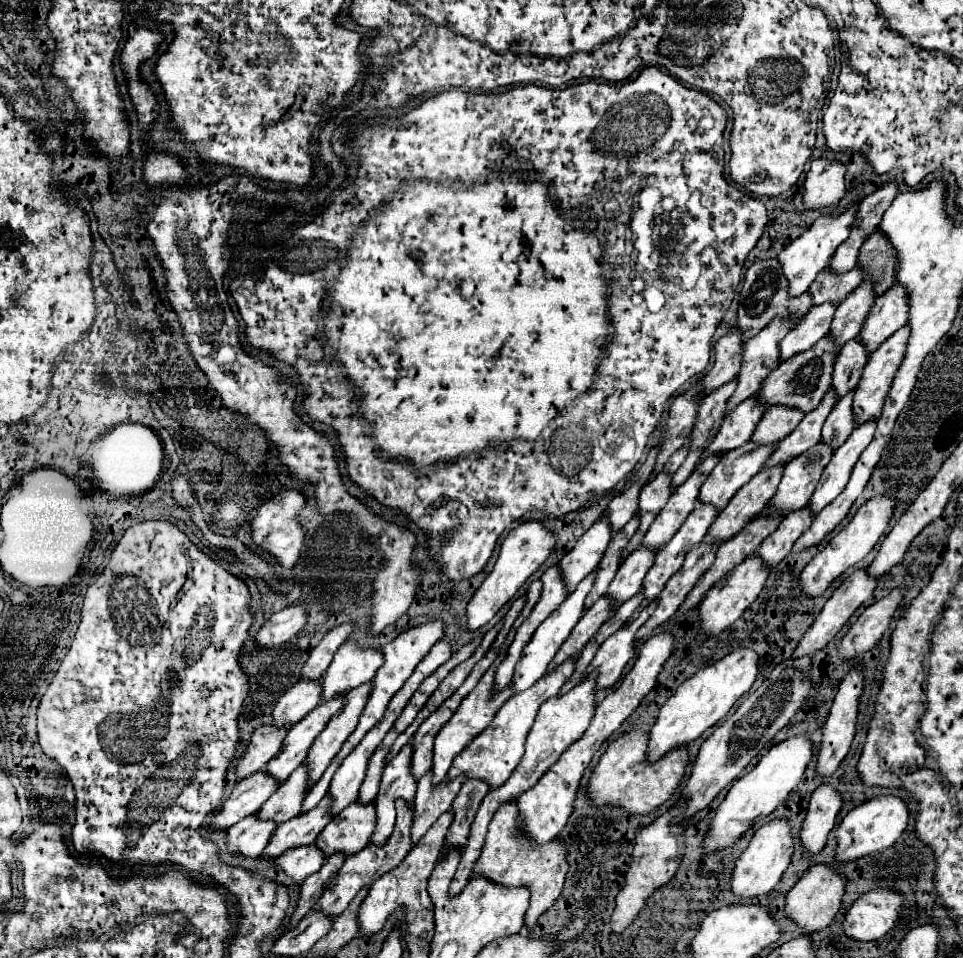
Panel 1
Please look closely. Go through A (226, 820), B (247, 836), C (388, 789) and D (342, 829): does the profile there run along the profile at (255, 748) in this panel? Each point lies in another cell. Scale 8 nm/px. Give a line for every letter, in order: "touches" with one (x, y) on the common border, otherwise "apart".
A: touches (250, 775)
B: apart
C: apart
D: apart

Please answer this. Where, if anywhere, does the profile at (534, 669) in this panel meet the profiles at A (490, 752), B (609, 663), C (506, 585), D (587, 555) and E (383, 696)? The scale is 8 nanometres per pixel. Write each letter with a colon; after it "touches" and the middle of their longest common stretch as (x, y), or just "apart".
A: touches (532, 684)
B: apart
C: apart
D: touches (580, 581)
E: apart

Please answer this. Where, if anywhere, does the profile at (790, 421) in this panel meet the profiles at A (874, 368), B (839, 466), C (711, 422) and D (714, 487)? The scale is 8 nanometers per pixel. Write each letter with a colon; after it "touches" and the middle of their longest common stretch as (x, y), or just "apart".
A: apart
B: apart
C: apart
D: touches (763, 444)

